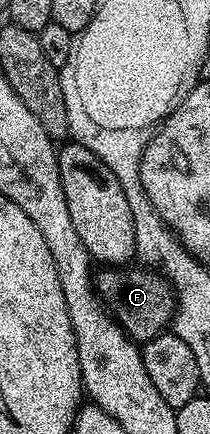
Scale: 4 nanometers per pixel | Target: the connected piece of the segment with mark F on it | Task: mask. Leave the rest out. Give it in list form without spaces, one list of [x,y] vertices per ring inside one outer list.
[[[112,265],[95,276],[94,286],[104,300],[109,315],[137,344],[148,343],[169,330],[176,313],[176,293],[163,275],[143,265]]]

